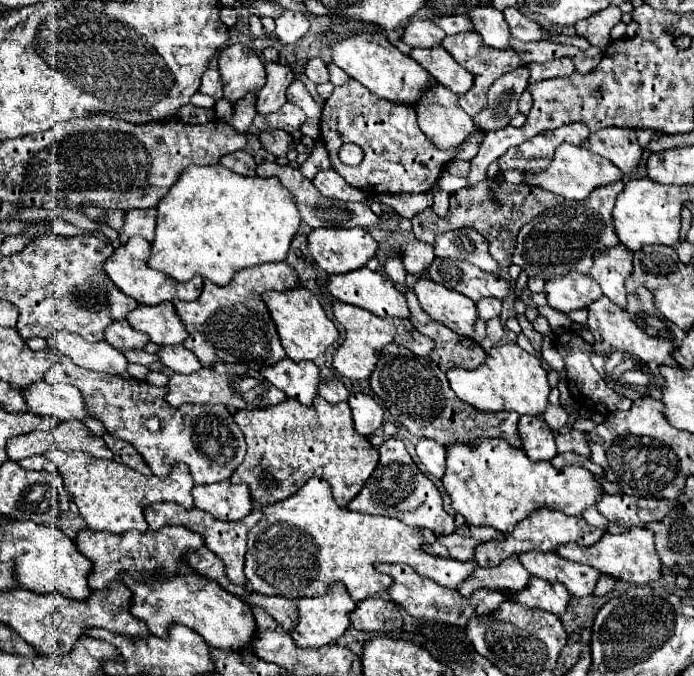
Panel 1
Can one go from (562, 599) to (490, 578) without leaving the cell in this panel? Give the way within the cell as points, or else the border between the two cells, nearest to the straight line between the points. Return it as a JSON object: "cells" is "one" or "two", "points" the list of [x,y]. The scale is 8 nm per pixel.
{"cells":"two","points":[[510,596],[520,593],[523,589],[526,589],[526,586],[529,585],[529,583],[531,582],[532,576]]}

